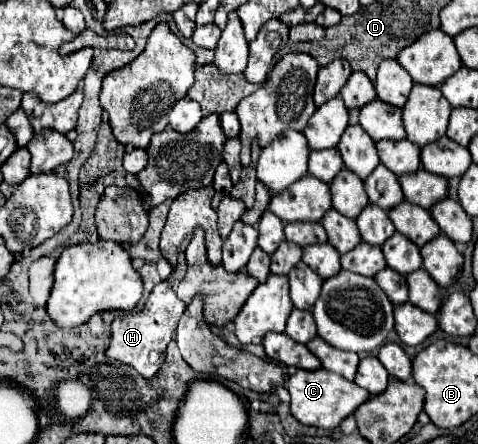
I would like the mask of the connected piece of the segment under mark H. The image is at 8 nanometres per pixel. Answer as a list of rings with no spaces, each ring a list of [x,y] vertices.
[[[185,253],[178,254],[176,268],[170,274],[168,280],[160,282],[154,286],[152,294],[148,296],[144,308],[136,314],[124,314],[124,316],[116,316],[112,322],[112,338],[110,338],[110,346],[106,350],[106,356],[118,362],[124,362],[132,368],[136,368],[144,378],[152,378],[162,362],[164,362],[164,354],[166,354],[166,346],[168,342],[174,338],[176,334],[176,324],[186,308],[186,304],[176,296],[176,288],[180,284],[186,274],[188,264]]]

